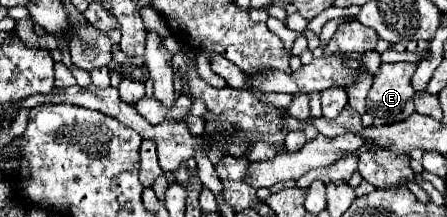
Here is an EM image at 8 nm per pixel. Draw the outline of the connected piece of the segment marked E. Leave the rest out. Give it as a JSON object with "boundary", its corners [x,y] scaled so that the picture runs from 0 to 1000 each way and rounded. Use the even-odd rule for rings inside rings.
{"boundary":[[[857,290],[843,355],[834,355],[826,410],[826,530],[843,585],[906,558],[928,521],[928,419],[919,401],[928,318],[928,290]]]}

